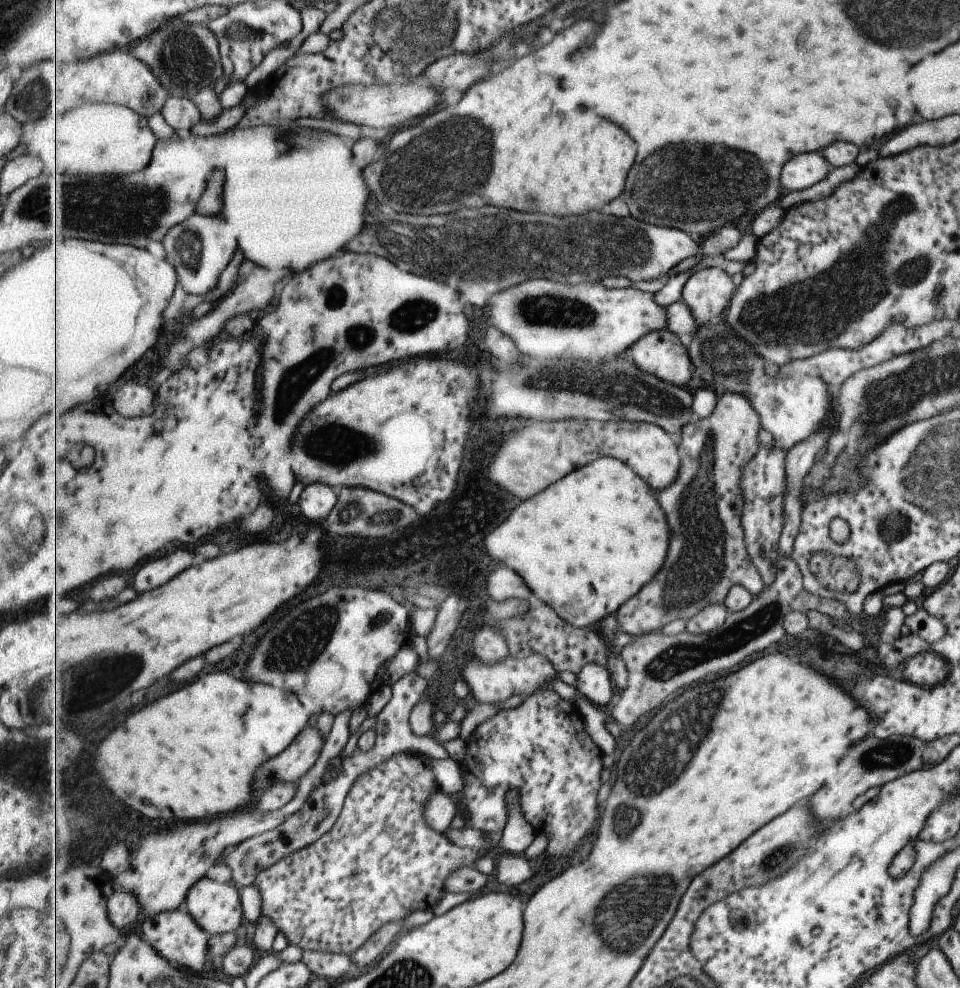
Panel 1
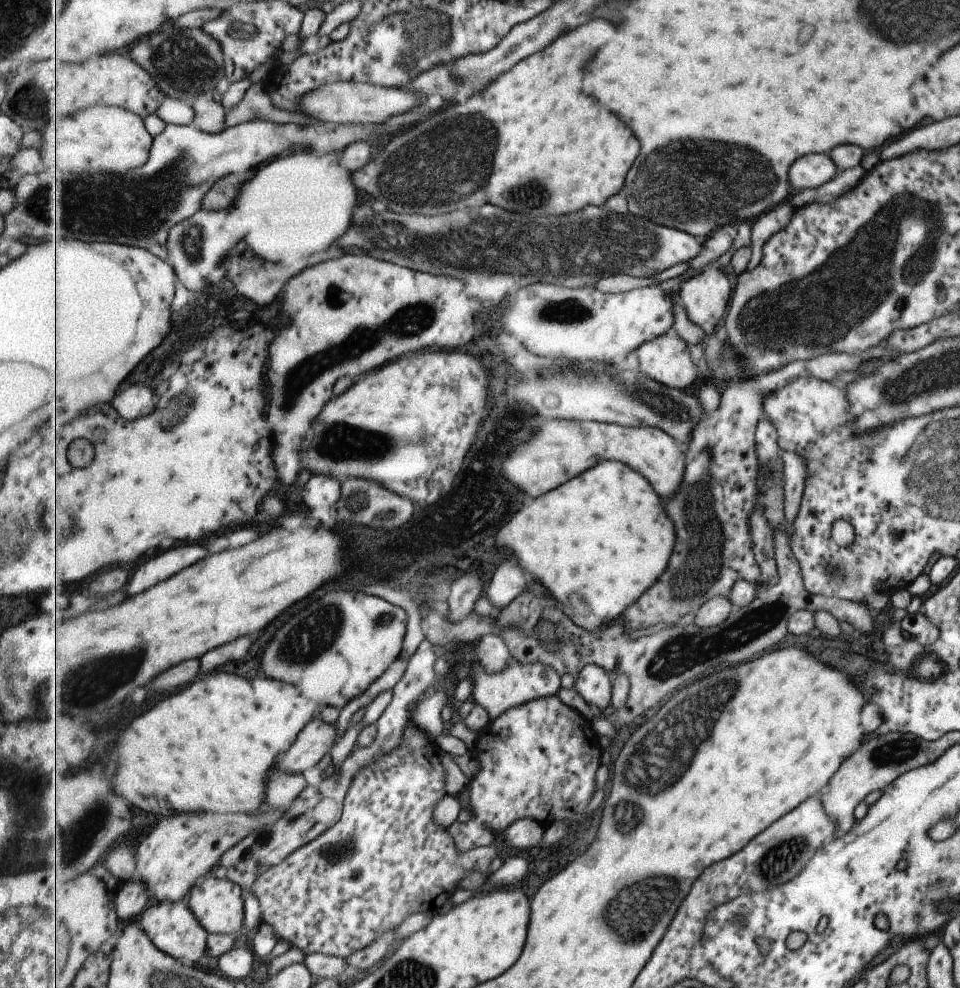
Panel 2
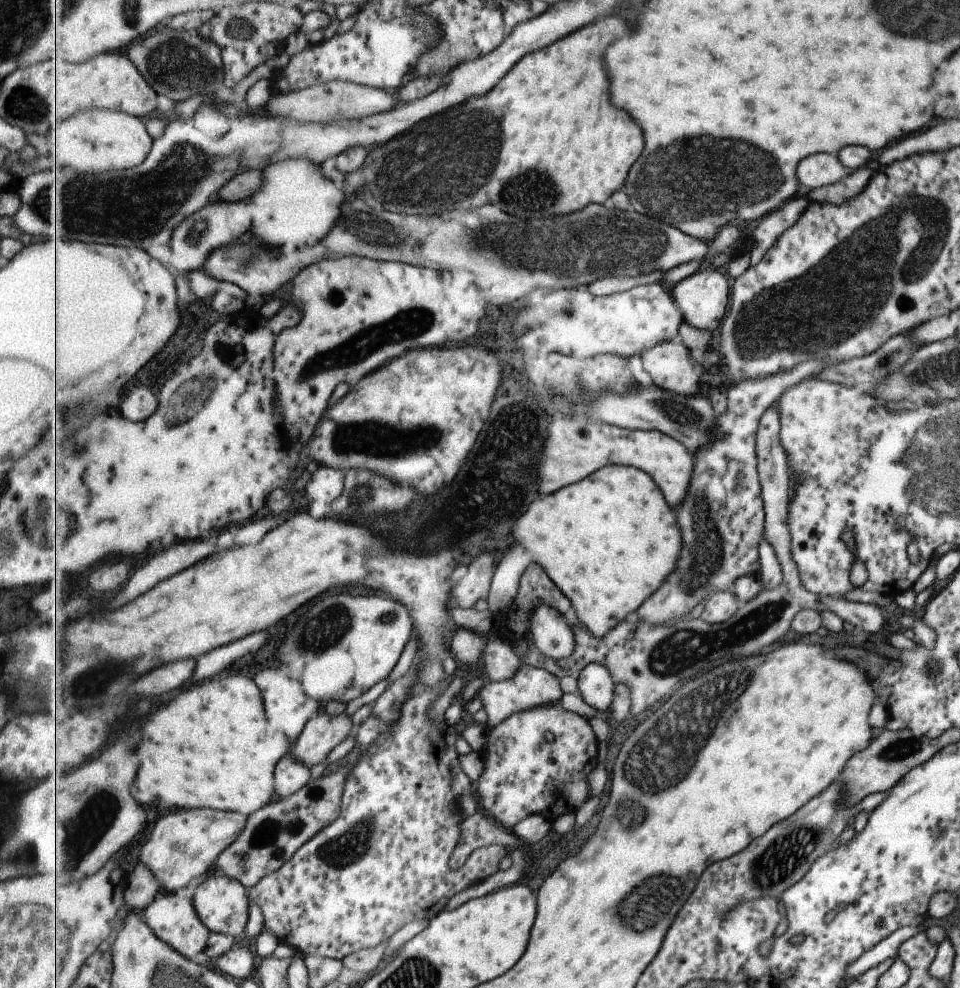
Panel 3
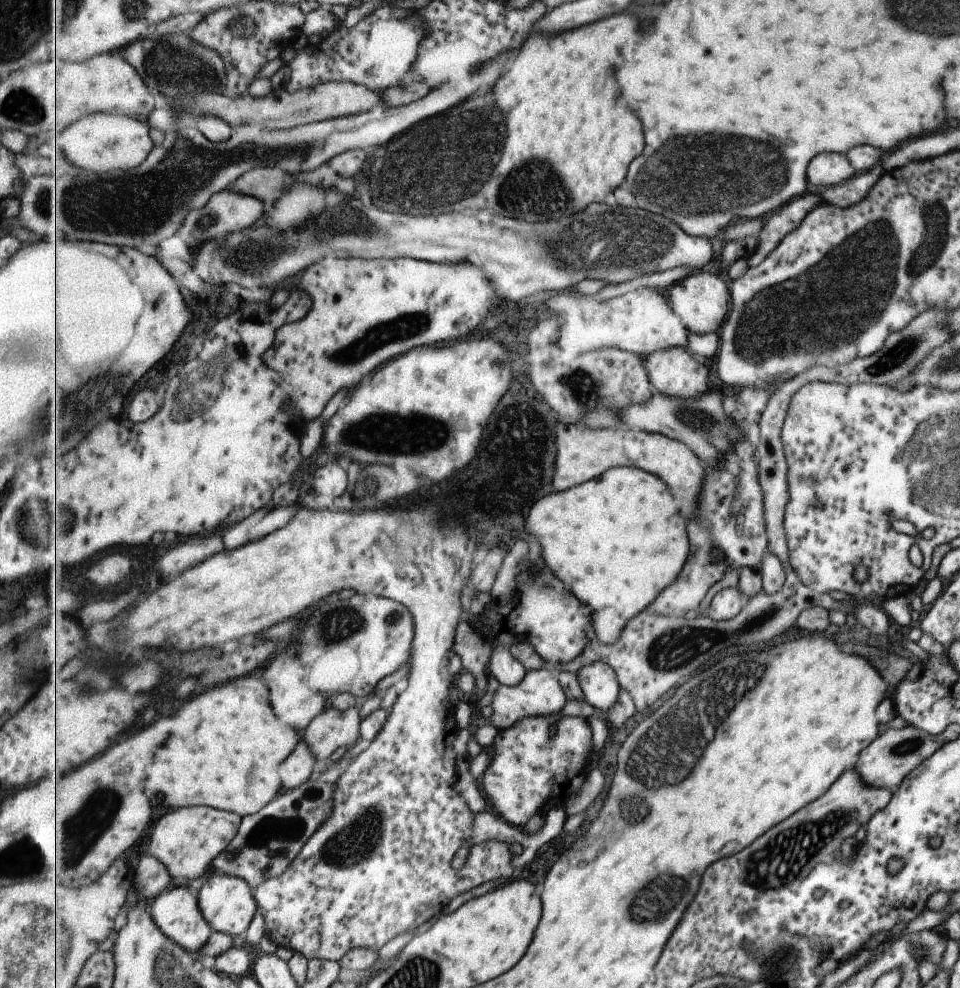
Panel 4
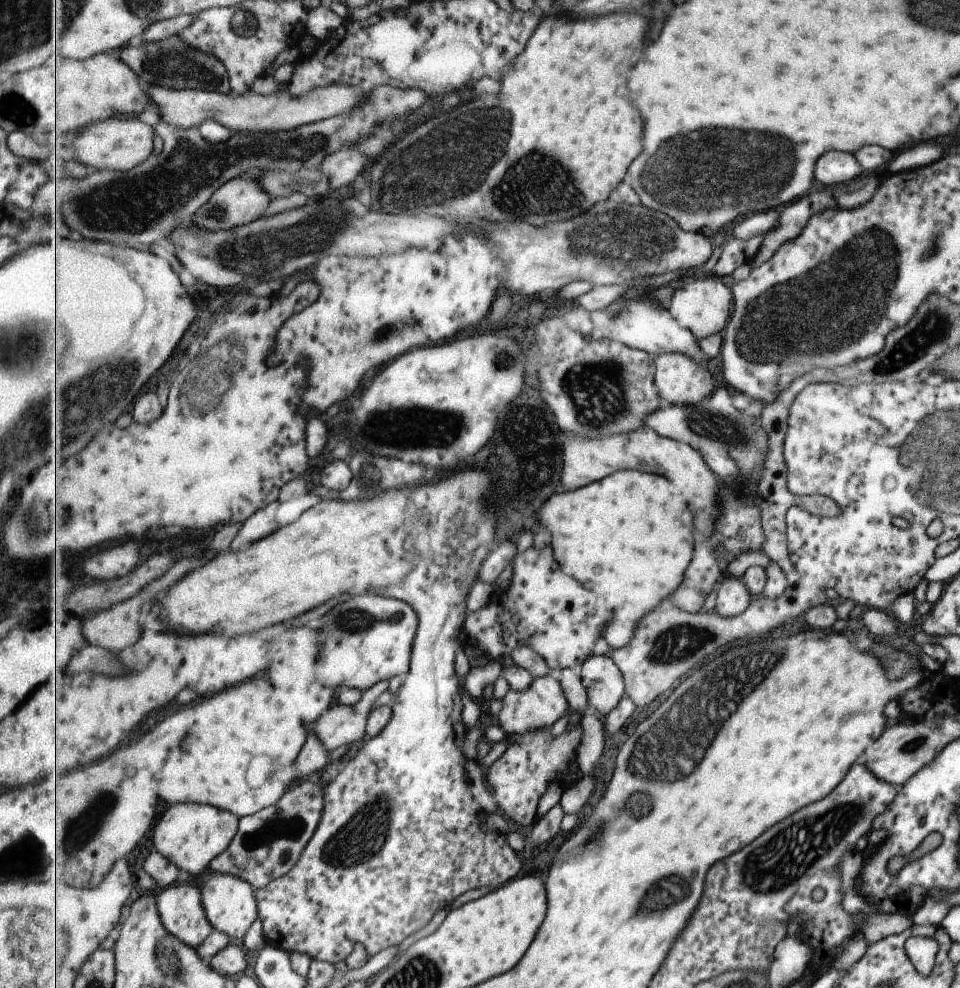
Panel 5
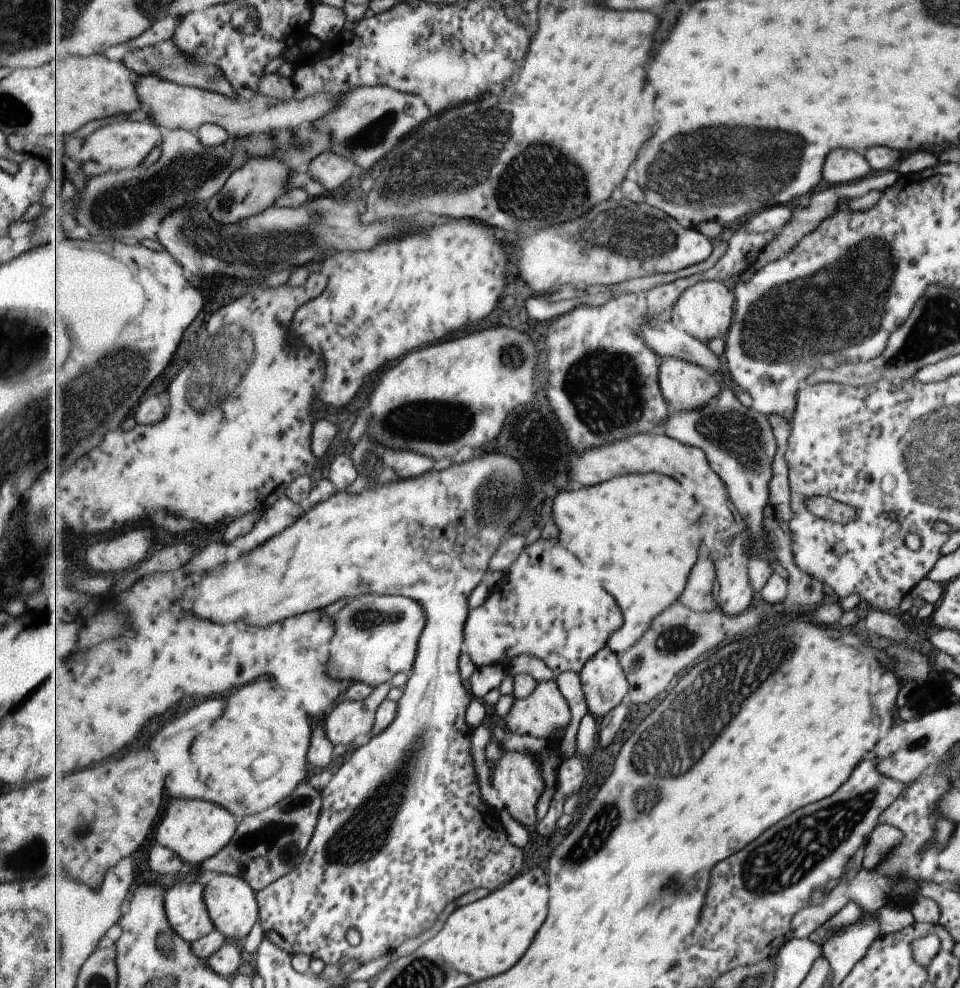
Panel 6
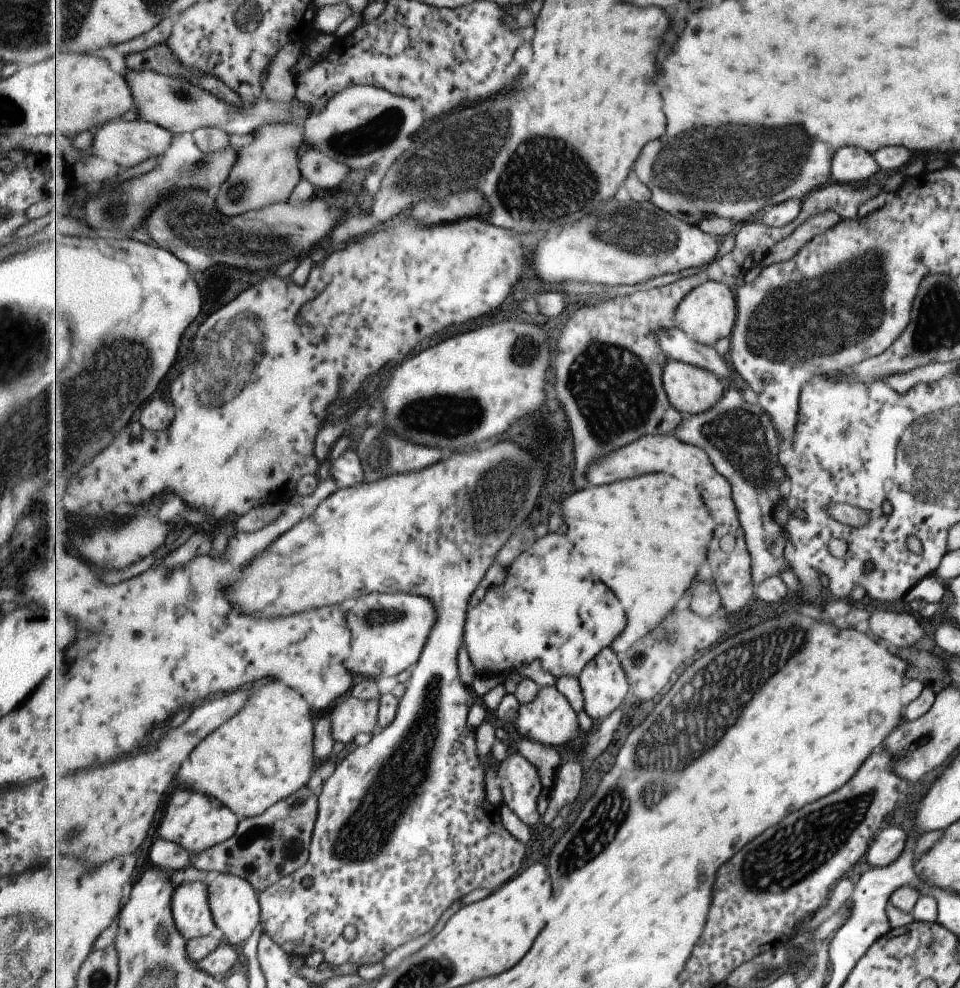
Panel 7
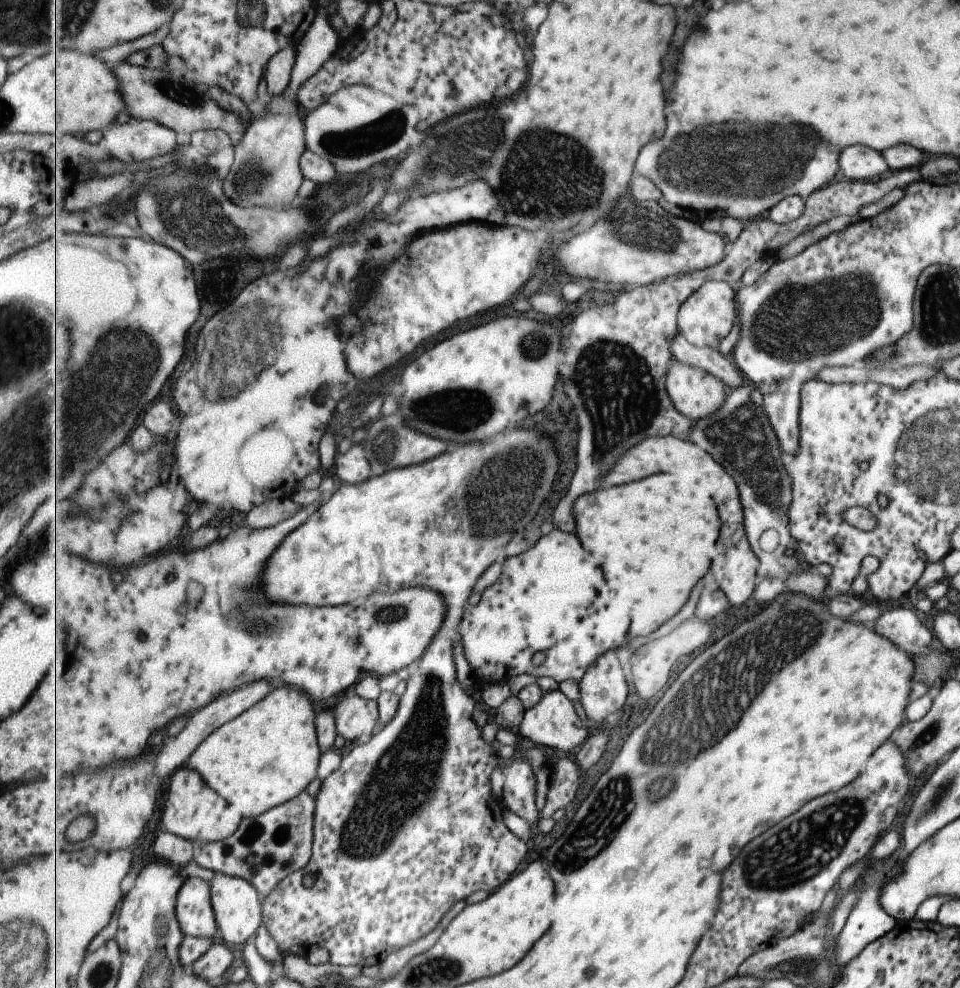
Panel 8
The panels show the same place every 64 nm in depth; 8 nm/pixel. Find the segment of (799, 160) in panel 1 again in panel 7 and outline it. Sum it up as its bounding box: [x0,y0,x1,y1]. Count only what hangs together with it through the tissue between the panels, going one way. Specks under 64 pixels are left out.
[829,146,879,183]

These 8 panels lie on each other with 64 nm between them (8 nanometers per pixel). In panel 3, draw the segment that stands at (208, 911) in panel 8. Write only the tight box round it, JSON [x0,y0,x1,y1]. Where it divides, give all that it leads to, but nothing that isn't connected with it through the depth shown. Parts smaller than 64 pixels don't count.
[144,893,211,958]

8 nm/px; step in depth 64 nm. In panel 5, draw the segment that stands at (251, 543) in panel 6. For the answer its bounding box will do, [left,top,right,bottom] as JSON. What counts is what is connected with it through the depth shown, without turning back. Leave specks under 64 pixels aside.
[233,502,281,550]

